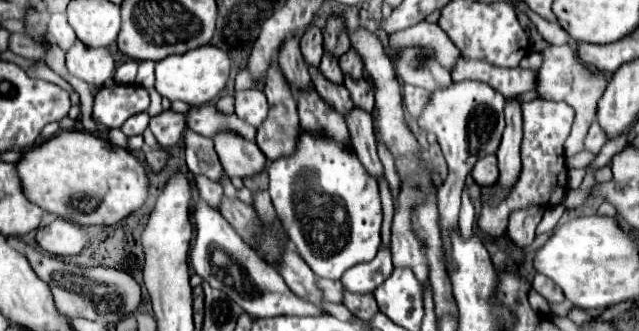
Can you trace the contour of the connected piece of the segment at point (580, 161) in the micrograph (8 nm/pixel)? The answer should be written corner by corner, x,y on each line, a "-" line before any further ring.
580,151
580,153
572,155
572,157
566,157
566,163
568,163
568,169
584,169
584,167
588,167
588,163
590,163
592,159
594,159
594,157
592,157
590,153

